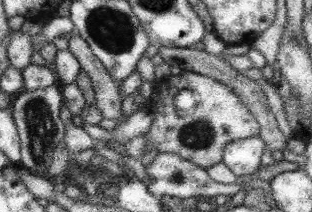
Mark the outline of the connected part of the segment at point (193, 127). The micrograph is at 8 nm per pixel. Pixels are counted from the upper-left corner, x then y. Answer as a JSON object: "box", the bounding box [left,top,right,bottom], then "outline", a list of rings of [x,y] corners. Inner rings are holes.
{"box":[135,71,259,169],"outline":[[[182,71],[177,76],[167,75],[162,80],[154,81],[156,97],[147,101],[152,113],[148,130],[135,144],[153,144],[157,152],[172,152],[192,164],[206,169],[221,162],[224,147],[233,140],[250,138],[259,133],[259,124],[240,99],[226,85],[206,76],[199,76],[191,71]],[[178,90],[192,90],[197,94],[192,112],[174,108],[174,94]]]}

